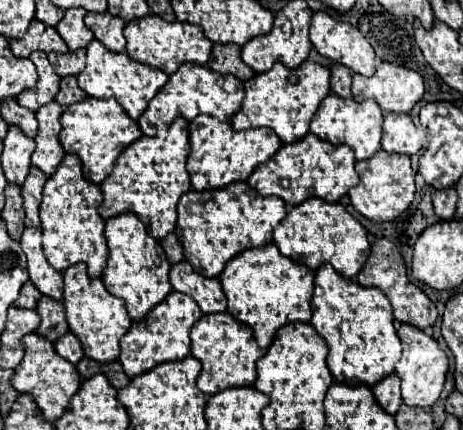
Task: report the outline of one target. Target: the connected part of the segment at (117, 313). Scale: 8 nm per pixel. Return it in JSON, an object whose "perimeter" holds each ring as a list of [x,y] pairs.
{"perimeter":[[[69,266],[63,272],[63,306],[67,314],[69,332],[75,334],[83,346],[87,358],[95,362],[115,362],[119,356],[119,338],[129,330],[131,320],[125,314],[125,306],[119,298],[109,294],[101,282],[101,278],[89,278],[85,274],[85,266]]]}

